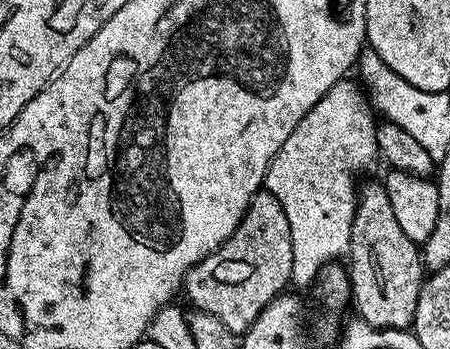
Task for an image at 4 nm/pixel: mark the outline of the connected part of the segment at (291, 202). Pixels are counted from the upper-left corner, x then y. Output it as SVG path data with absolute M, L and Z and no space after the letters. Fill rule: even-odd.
M351 78L340 80L323 96L291 132L287 141L279 148L265 175L264 187L274 194L283 206L291 229L292 240L292 278L290 283L309 287L328 263L348 255L351 238L351 224L354 222L359 186L357 176L367 171L379 160L376 138L377 118L361 86ZM349 104L361 104L361 124L353 116L349 124Z

